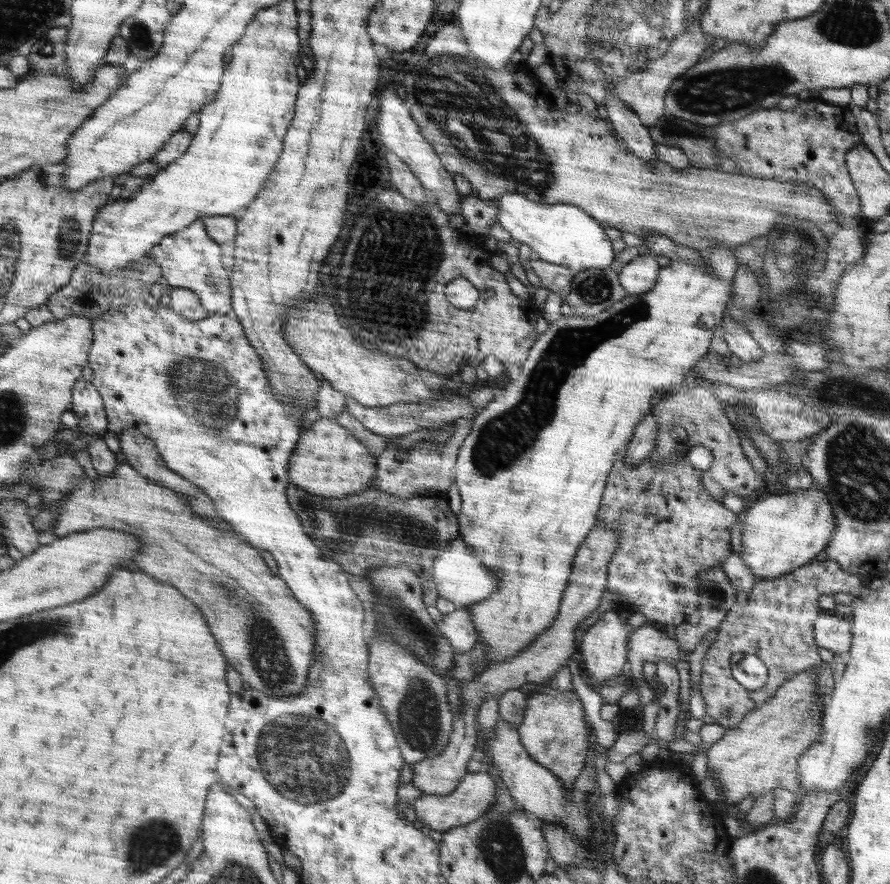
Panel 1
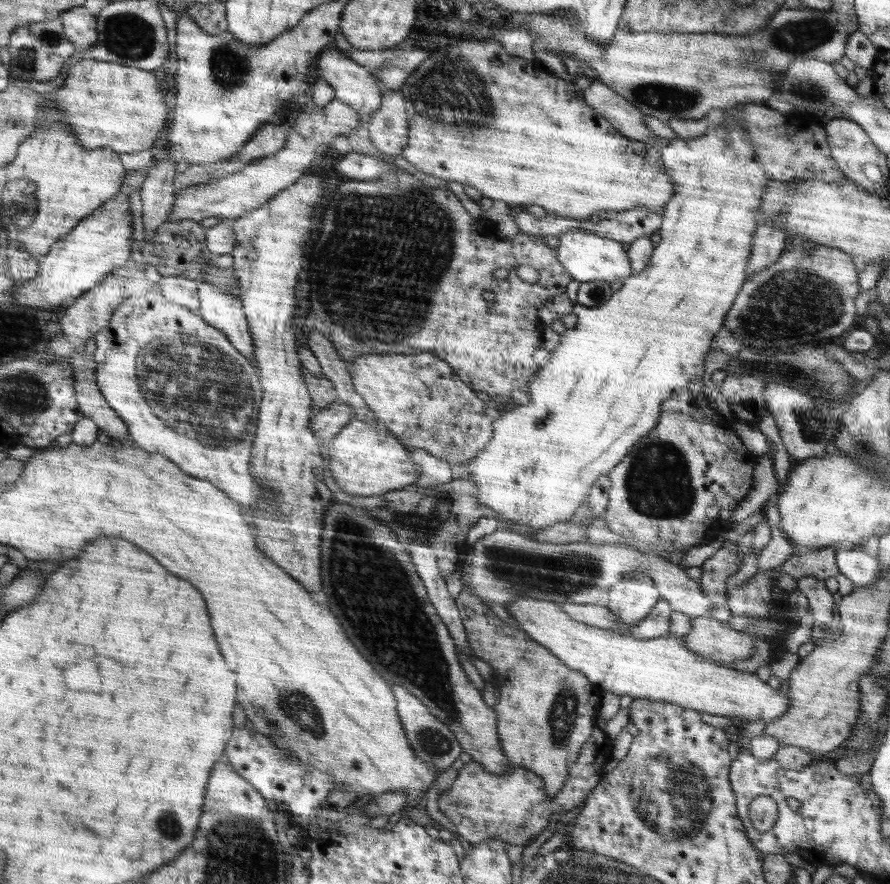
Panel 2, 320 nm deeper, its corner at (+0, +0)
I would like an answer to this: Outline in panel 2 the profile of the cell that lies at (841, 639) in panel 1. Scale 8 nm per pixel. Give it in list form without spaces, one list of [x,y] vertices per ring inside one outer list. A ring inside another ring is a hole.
[[[804,576],[798,580],[798,589],[810,603],[810,612],[814,618],[814,624],[827,629],[833,621],[833,608],[836,607],[832,593],[825,587],[825,582],[816,580],[812,576]]]

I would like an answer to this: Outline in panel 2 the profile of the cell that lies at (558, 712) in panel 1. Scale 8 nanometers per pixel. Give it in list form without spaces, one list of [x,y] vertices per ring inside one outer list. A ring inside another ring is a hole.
[[[468,589],[460,591],[455,604],[466,629],[471,654],[490,664],[498,676],[500,695],[493,708],[498,713],[503,752],[512,765],[530,769],[544,780],[546,794],[553,799],[592,732],[602,689],[592,686],[590,678],[568,668],[555,653],[532,640],[522,629],[498,618]]]

